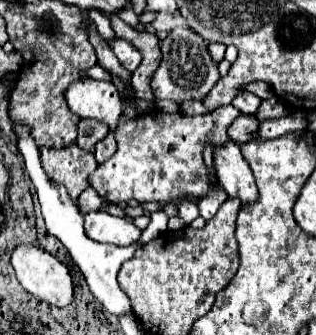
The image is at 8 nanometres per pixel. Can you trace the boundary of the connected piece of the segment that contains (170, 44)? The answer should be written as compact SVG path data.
M178 27L168 33L168 37L162 41L162 63L152 77L152 91L156 99L170 99L176 103L186 99L202 101L218 83L218 79L218 67L212 63L208 47L198 33L190 31L188 27Z

